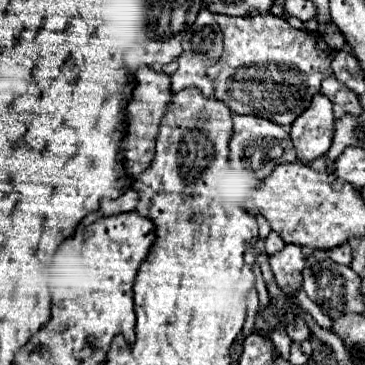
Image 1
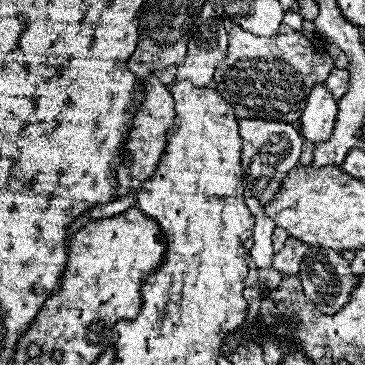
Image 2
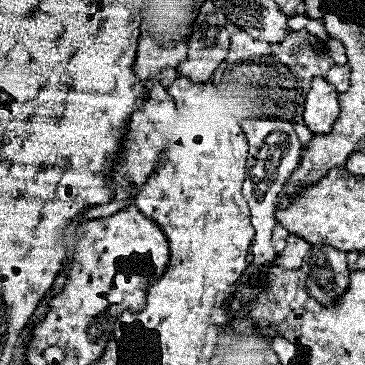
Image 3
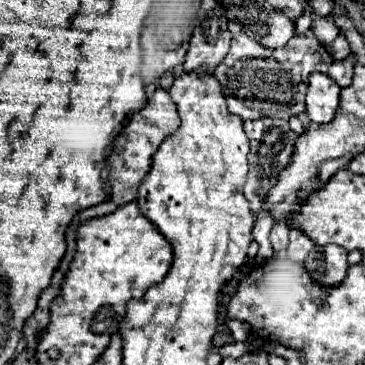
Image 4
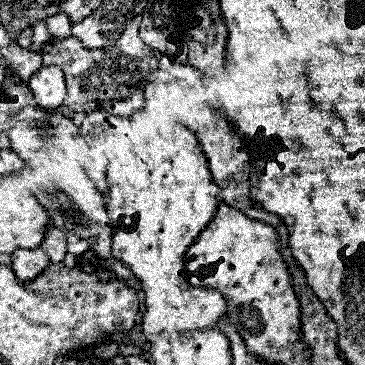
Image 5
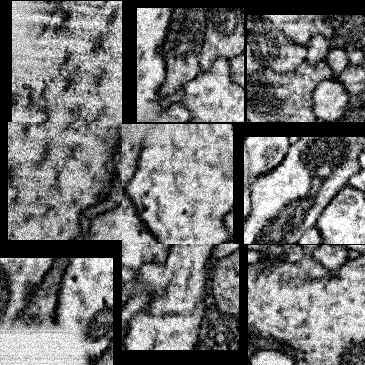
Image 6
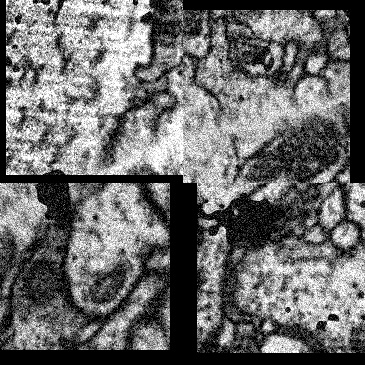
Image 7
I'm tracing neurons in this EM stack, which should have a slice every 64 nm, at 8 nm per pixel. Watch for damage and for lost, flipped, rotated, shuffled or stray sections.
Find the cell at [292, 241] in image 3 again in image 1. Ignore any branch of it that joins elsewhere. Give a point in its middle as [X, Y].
[287, 267]

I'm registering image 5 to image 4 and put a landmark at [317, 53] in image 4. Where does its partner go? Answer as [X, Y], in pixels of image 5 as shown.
[54, 48]

